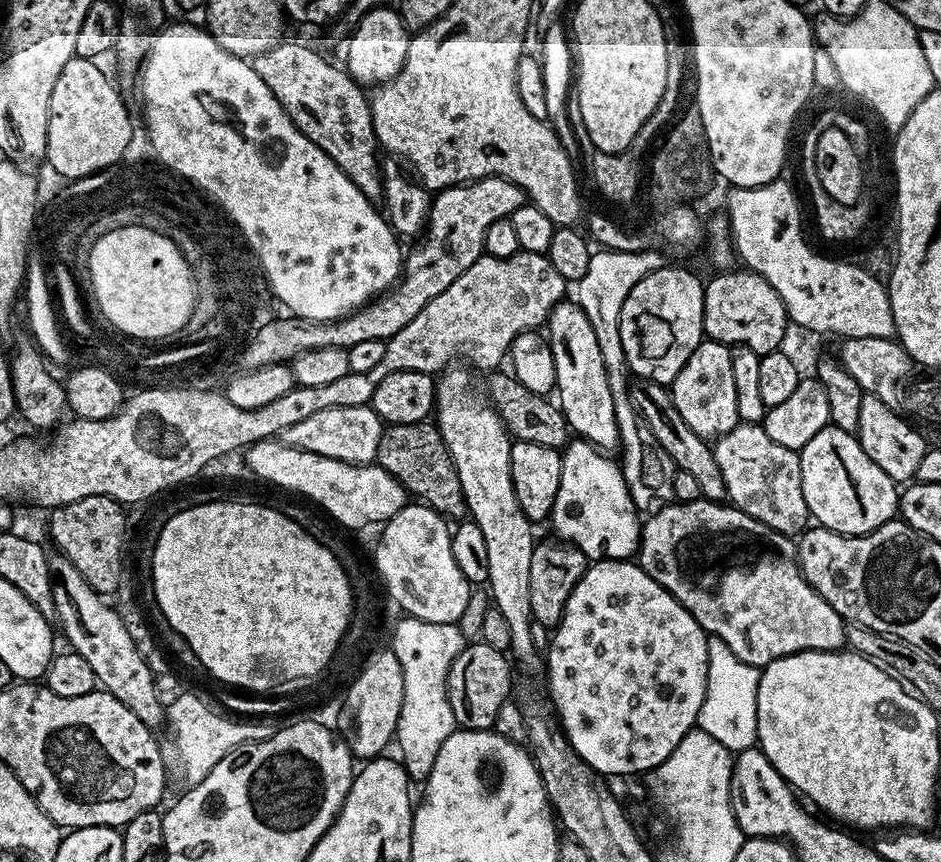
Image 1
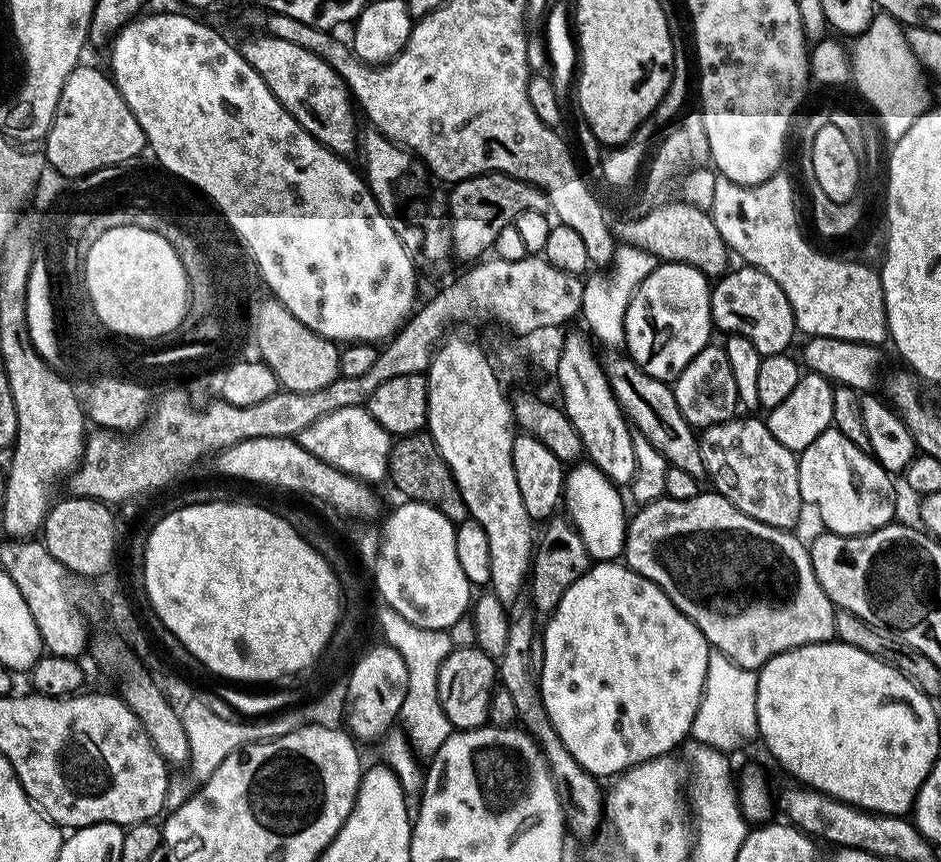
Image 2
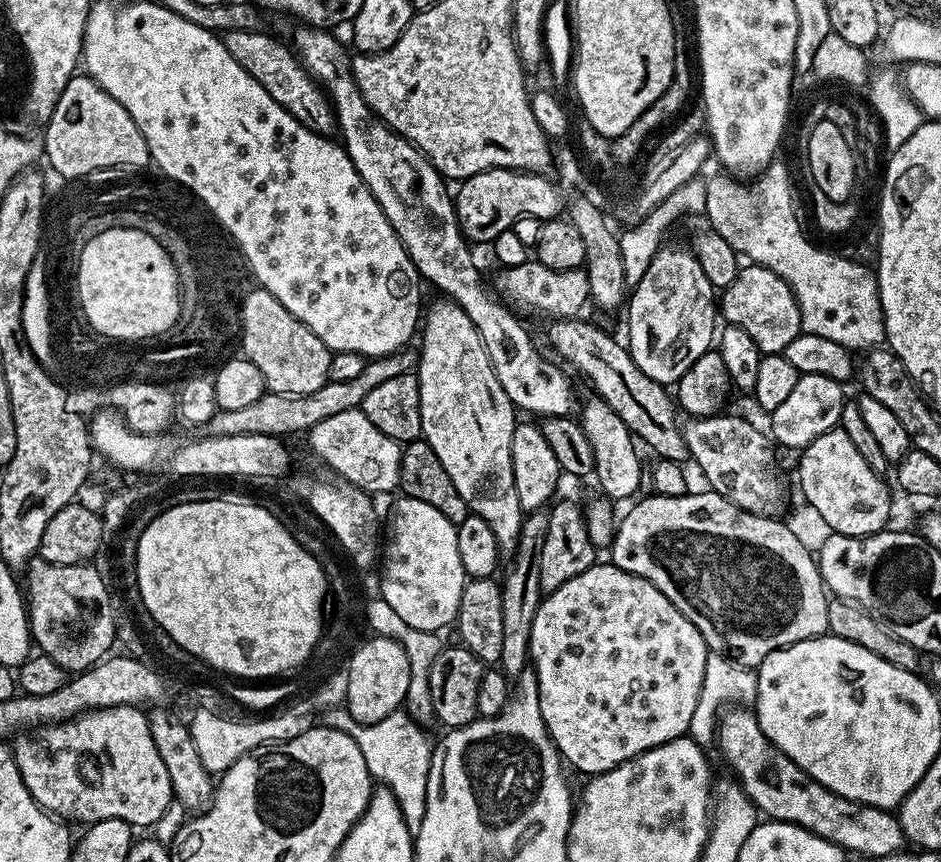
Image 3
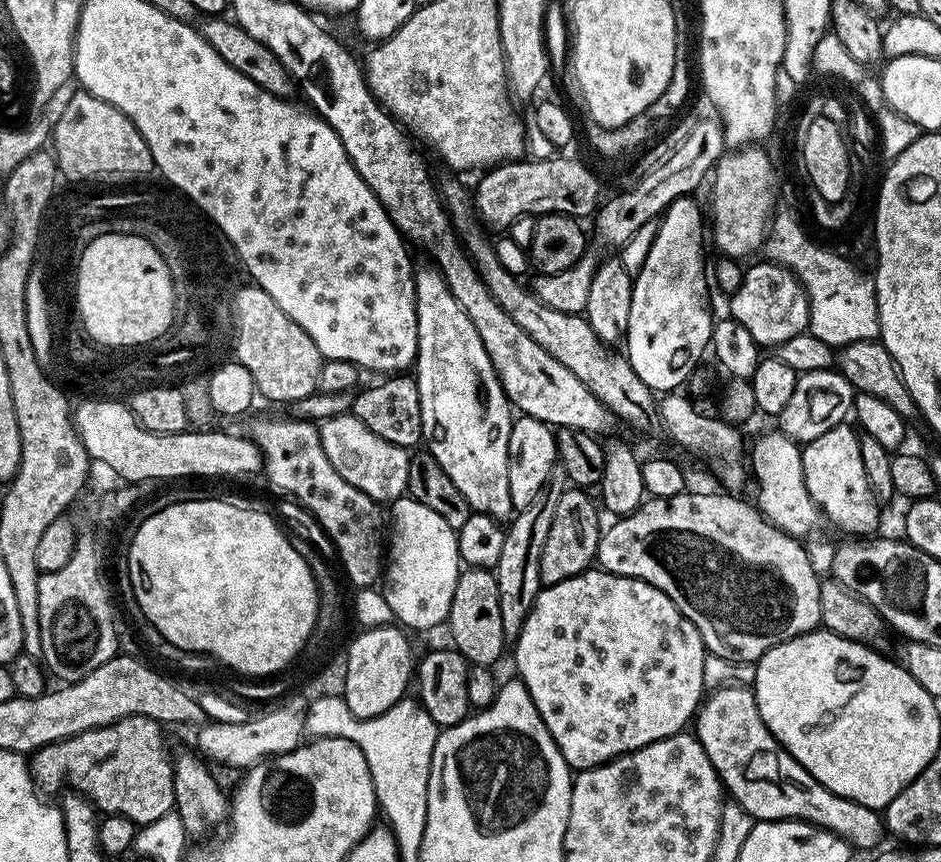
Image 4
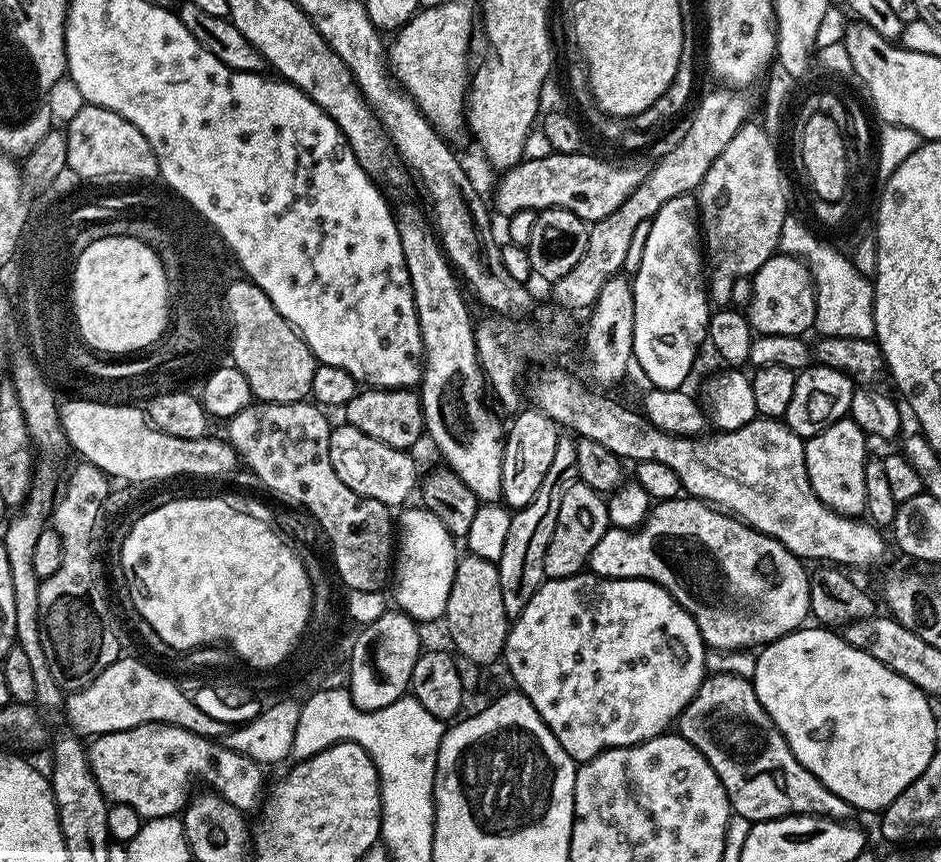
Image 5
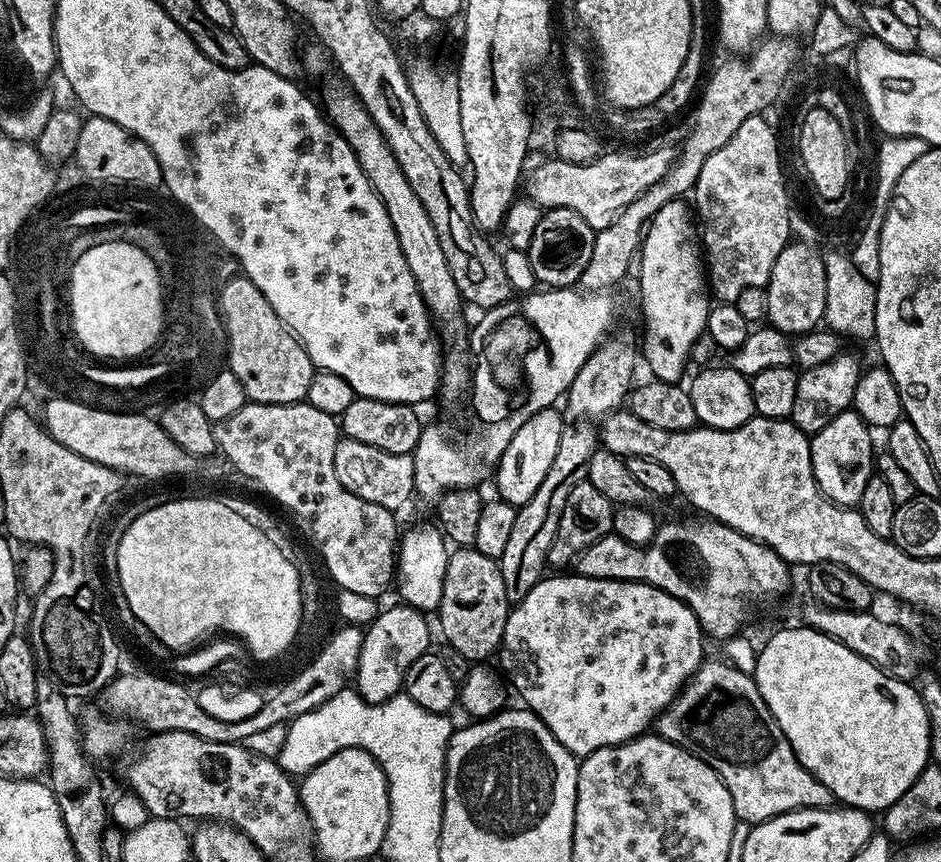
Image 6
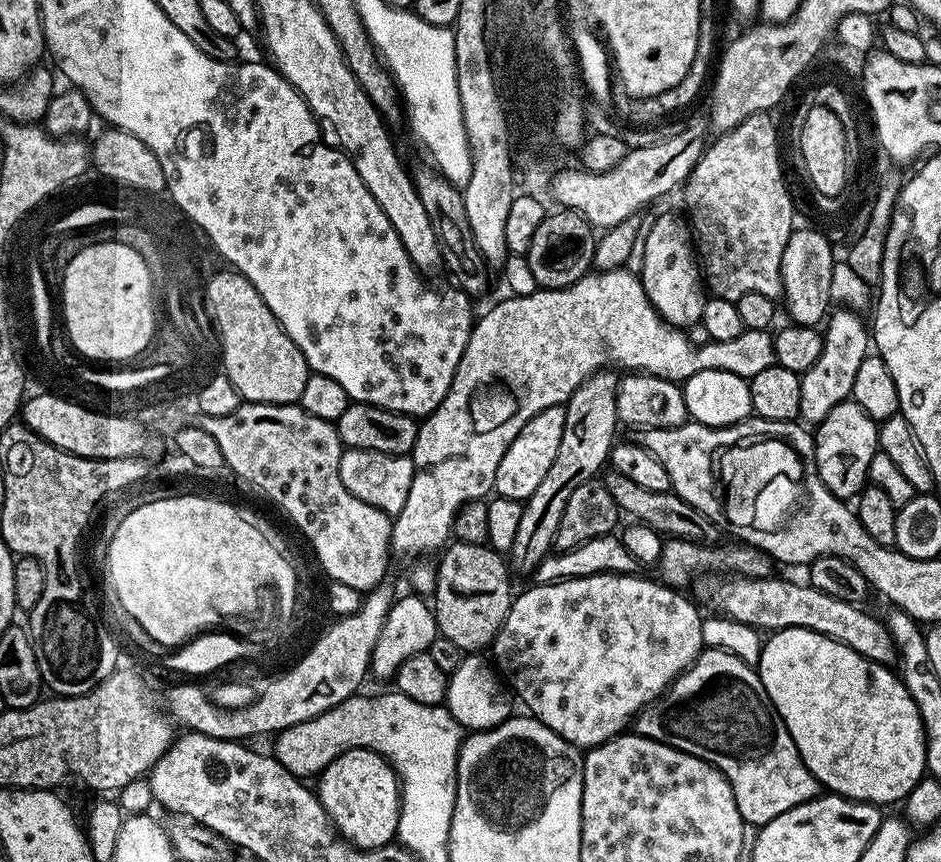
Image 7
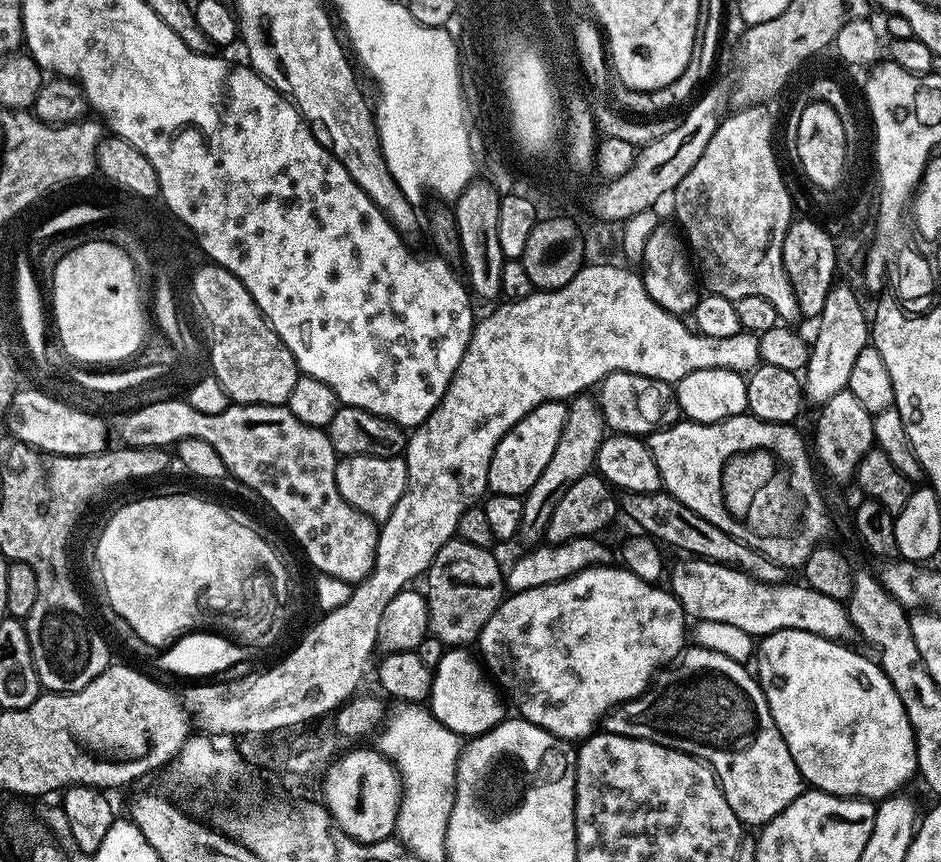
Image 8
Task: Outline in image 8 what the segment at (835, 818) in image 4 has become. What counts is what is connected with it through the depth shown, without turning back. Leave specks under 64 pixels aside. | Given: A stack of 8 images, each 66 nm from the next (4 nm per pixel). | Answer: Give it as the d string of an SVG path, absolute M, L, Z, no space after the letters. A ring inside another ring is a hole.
M689 647L674 666L656 673L647 692L612 709L604 717L602 728L614 736L653 740L668 748L679 748L691 756L699 756L716 771L724 797L730 802L741 825L763 826L800 797L800 793L805 791L806 781L796 765L790 746L774 722L759 679L744 668L747 667L741 661L726 658L726 654L718 654L718 650Z

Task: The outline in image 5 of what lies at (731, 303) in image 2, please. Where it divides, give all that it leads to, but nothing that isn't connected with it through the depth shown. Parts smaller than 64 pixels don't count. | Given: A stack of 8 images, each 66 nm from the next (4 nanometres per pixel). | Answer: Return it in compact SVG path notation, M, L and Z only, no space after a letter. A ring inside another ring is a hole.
M777 254L771 256L751 277L753 284L752 299L746 307L748 321L752 323L753 333L765 336L766 334L790 334L804 336L813 327L816 310L816 290L812 283L811 271L799 256Z

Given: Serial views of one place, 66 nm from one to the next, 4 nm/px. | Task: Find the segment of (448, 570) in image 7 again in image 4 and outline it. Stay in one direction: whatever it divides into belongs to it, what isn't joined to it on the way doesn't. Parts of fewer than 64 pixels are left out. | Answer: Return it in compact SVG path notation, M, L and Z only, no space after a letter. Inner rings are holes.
M465 567L457 578L453 602L450 604L446 628L452 631L451 643L472 666L492 666L504 652L506 641L502 630L502 614L498 610L498 582L495 571Z

